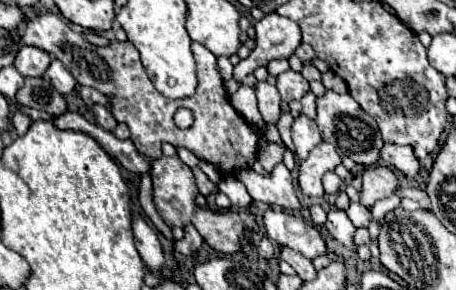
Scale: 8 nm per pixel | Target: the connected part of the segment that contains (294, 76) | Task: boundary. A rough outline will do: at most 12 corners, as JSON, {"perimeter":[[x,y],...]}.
{"perimeter":[[294,70],[280,74],[276,88],[284,102],[300,100],[310,90]]}

